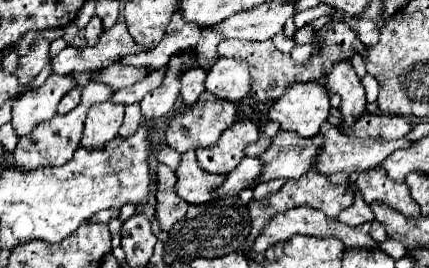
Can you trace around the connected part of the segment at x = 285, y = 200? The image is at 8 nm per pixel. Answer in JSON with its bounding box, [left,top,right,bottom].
[243,171,353,251]

